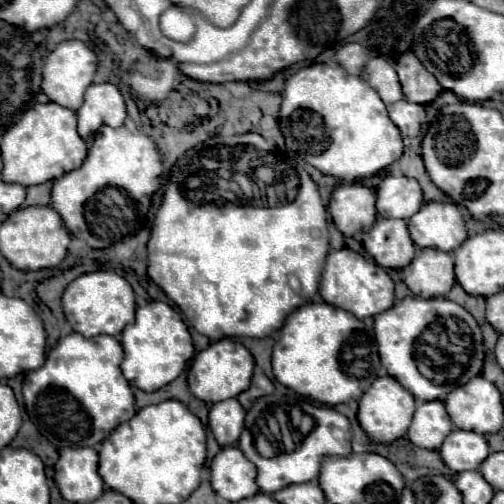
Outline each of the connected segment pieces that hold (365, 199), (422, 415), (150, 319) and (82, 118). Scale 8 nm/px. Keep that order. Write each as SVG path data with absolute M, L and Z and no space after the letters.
M341 184L331 194L329 212L345 236L365 232L373 226L377 216L375 190L363 184Z
M431 400L417 406L407 436L419 448L439 450L451 430L453 424L445 412L445 404L441 400Z
M149 302L143 308L137 308L137 318L133 324L127 324L121 336L125 358L121 362L123 376L137 388L145 392L155 392L169 382L173 382L193 358L193 342L183 324L179 312L175 312L165 302Z
M91 84L85 92L85 102L77 110L79 134L87 142L87 134L95 134L101 126L123 126L125 102L117 86Z

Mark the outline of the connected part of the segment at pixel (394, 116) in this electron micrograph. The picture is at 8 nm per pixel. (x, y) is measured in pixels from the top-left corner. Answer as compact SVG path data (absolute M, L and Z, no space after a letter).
M399 100L389 106L389 118L401 130L403 136L415 138L415 136L419 136L421 124L425 120L425 108L421 104Z

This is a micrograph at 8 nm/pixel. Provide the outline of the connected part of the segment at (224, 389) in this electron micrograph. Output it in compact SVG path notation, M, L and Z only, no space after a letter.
M223 338L215 344L211 344L209 348L201 350L193 358L189 374L187 374L187 382L189 382L189 388L191 388L193 396L197 396L203 402L215 404L215 402L239 396L245 388L249 388L251 376L253 376L253 356L251 356L251 352L241 342L231 340L231 338Z

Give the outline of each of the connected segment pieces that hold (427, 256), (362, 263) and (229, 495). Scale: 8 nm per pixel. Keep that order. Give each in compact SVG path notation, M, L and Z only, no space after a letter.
M423 248L411 264L403 268L403 280L415 296L445 296L455 284L453 258L437 248Z
M349 248L329 252L327 264L323 268L319 292L327 304L345 308L347 312L353 312L359 320L381 314L389 310L395 302L395 288L391 276L381 266L367 262L359 252L353 252Z
M237 446L223 448L223 450L213 458L213 462L211 462L211 486L213 486L213 490L215 490L221 498L225 498L225 500L229 500L229 502L237 502L237 500L243 500L243 498L249 498L249 496L257 494L259 488L257 488L255 478L257 478L257 468L255 468L255 464L249 462L249 460L245 458L245 454L243 454Z

